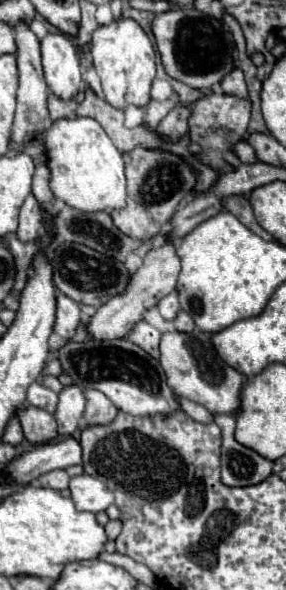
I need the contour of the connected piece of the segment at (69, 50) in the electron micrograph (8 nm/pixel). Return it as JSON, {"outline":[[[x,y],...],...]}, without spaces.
{"outline":[[[50,33],[42,39],[42,67],[50,91],[62,99],[74,99],[82,85],[80,59],[70,37]]]}

